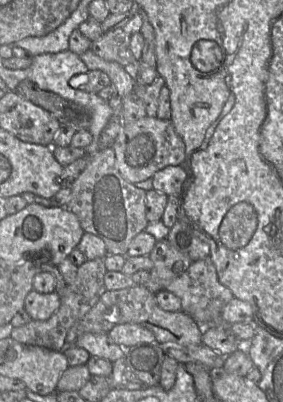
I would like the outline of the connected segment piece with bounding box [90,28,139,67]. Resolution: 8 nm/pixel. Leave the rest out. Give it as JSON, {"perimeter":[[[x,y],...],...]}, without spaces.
{"perimeter":[[[123,28],[103,33],[97,40],[92,41],[91,51],[106,61],[116,62],[123,67],[139,62],[130,49],[130,37]]]}

